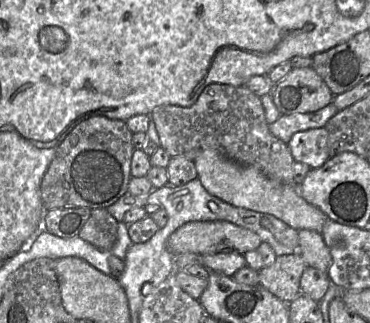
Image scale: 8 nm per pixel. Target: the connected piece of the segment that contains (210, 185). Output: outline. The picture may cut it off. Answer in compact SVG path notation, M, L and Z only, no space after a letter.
M217 149L203 151L193 162L206 191L228 204L273 215L296 230L309 229L320 234L328 220L324 212L301 196L295 184L282 183L254 167L240 165Z

